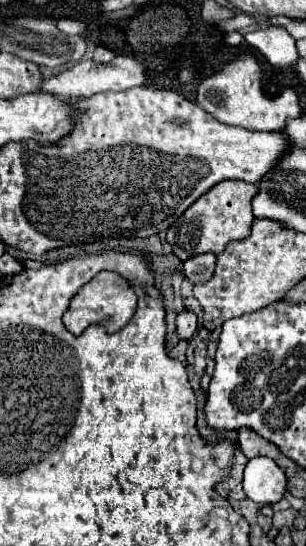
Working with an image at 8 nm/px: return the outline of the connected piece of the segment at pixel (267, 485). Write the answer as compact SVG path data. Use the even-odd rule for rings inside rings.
M254 457L244 469L244 493L262 505L276 503L286 491L284 471L270 457Z

